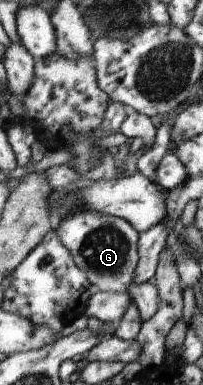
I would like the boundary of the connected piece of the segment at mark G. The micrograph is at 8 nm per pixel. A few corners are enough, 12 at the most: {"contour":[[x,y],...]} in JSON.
{"contour":[[74,211],[56,226],[96,291],[126,294],[139,231]]}

